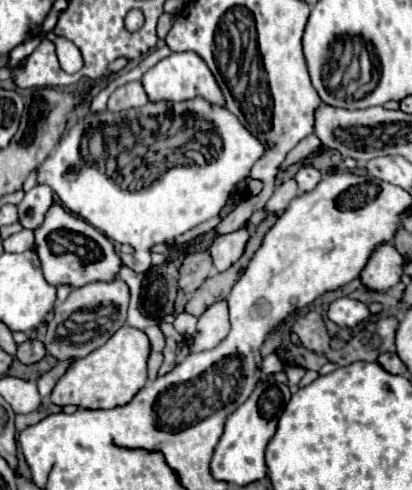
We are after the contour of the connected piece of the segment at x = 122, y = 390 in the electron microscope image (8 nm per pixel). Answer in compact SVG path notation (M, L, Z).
M123 325L103 347L75 361L51 391L51 401L59 407L77 405L83 409L115 409L127 405L147 381L149 339L143 331Z

